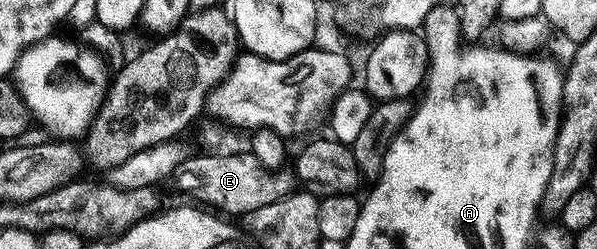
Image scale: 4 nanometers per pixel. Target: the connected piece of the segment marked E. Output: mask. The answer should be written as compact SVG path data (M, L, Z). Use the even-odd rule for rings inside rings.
M250 152L184 157L183 163L171 173L169 182L170 185L175 185L177 193L187 197L184 199L227 216L232 216L231 214L249 216L257 208L265 208L277 200L286 198L293 190L293 174L290 169L282 168L268 172Z

